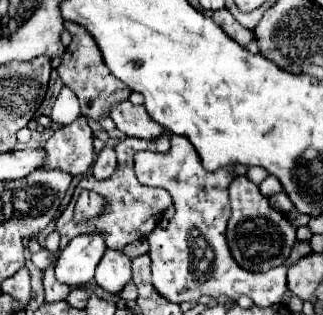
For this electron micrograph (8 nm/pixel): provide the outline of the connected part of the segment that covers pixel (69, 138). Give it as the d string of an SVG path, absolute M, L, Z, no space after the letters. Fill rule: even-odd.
M83 116L73 124L61 126L45 144L45 166L41 170L65 170L73 176L83 176L95 160L93 134Z

